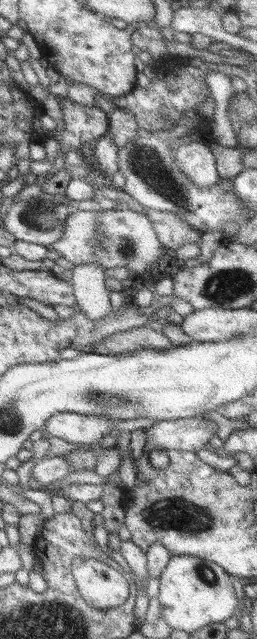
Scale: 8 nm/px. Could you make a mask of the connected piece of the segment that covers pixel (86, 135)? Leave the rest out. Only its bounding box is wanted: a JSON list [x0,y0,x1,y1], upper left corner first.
[57,98,111,156]

